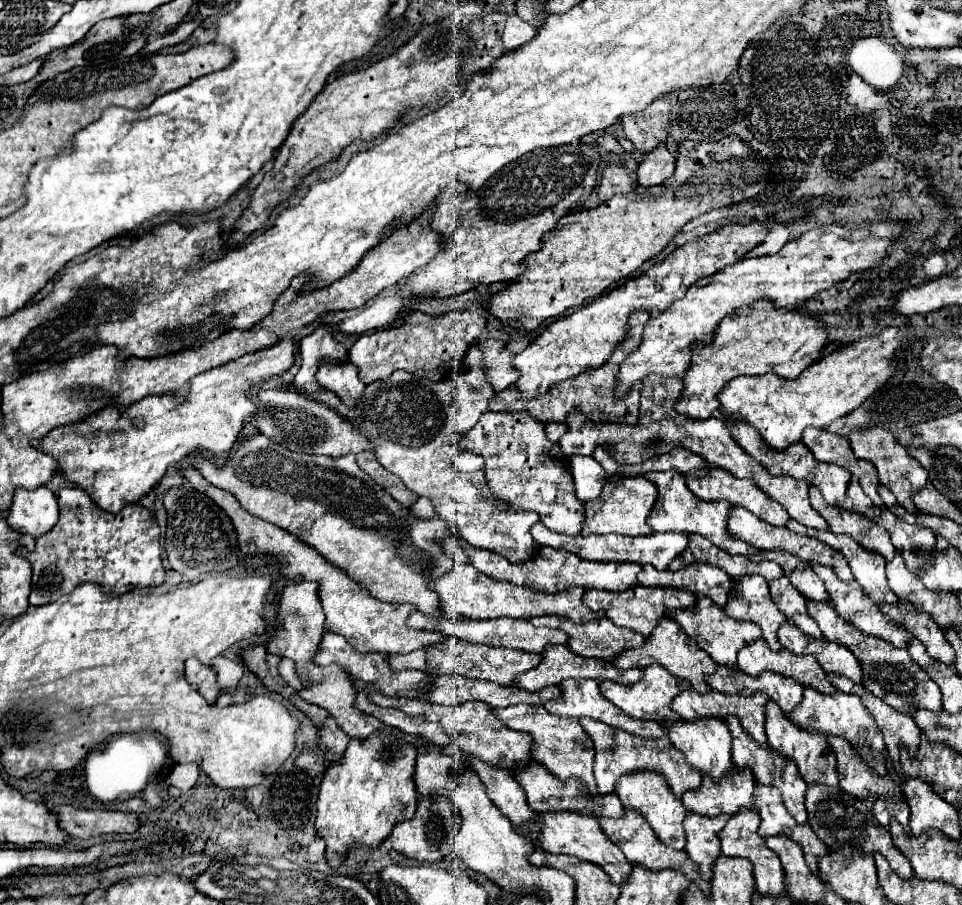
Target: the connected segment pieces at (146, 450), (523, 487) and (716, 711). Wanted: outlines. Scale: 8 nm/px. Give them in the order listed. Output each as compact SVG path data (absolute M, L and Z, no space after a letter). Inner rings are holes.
M288 335L270 349L244 355L224 367L196 375L188 399L154 395L134 403L122 415L118 415L116 407L108 407L80 423L52 429L38 447L56 457L64 475L86 489L100 509L118 513L124 505L140 501L164 477L166 469L178 465L186 455L208 451L220 457L230 451L244 423L258 409L250 393L262 381L286 373L292 363L294 337Z
M484 413L472 431L460 437L460 451L482 455L486 483L496 499L522 511L536 511L540 521L564 535L578 535L584 523L584 505L574 495L570 459L550 443L544 425L526 413Z
M688 689L684 693L680 693L674 703L672 703L672 709L682 715L686 721L690 719L700 719L700 717L728 717L728 715L734 715L740 719L740 725L744 727L744 731L748 735L752 735L752 739L756 739L760 745L768 745L766 741L766 731L764 731L764 721L766 721L766 703L770 699L766 695L752 695L752 697L740 697L740 695L722 695L722 693L706 693L706 695L698 695L696 691Z

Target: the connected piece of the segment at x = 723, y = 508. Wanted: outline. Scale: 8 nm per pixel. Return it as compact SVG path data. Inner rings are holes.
M666 471L666 473L650 473L644 475L650 481L656 483L658 487L658 499L656 505L648 517L648 525L654 531L682 531L682 533L698 533L708 537L716 547L732 553L732 555L754 555L756 549L750 547L750 543L732 539L732 535L728 533L728 519L730 519L730 503L724 501L702 501L696 495L692 495L688 491L686 479L678 473L678 471Z

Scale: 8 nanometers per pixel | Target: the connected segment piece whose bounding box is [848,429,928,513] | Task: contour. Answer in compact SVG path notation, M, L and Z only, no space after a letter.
M884 429L852 431L852 433L848 435L848 441L850 441L850 447L852 447L852 451L854 451L854 455L856 455L858 459L866 459L866 461L870 461L870 463L876 467L876 471L878 471L878 475L880 475L880 483L882 483L884 487L888 487L888 489L896 495L898 503L900 503L902 507L906 507L908 511L918 513L918 509L916 509L912 497L916 495L916 491L920 491L920 487L924 487L924 485L928 483L928 471L924 471L924 467L922 467L916 459L912 459L912 457L908 455L908 451L906 451L900 443L896 443L894 433L884 431Z

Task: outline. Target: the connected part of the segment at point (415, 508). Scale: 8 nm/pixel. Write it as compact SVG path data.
M420 497L420 499L410 507L410 511L412 511L412 515L422 517L422 519L430 519L430 517L436 515L436 511L434 511L434 507L432 507L432 501L426 499L426 497Z

